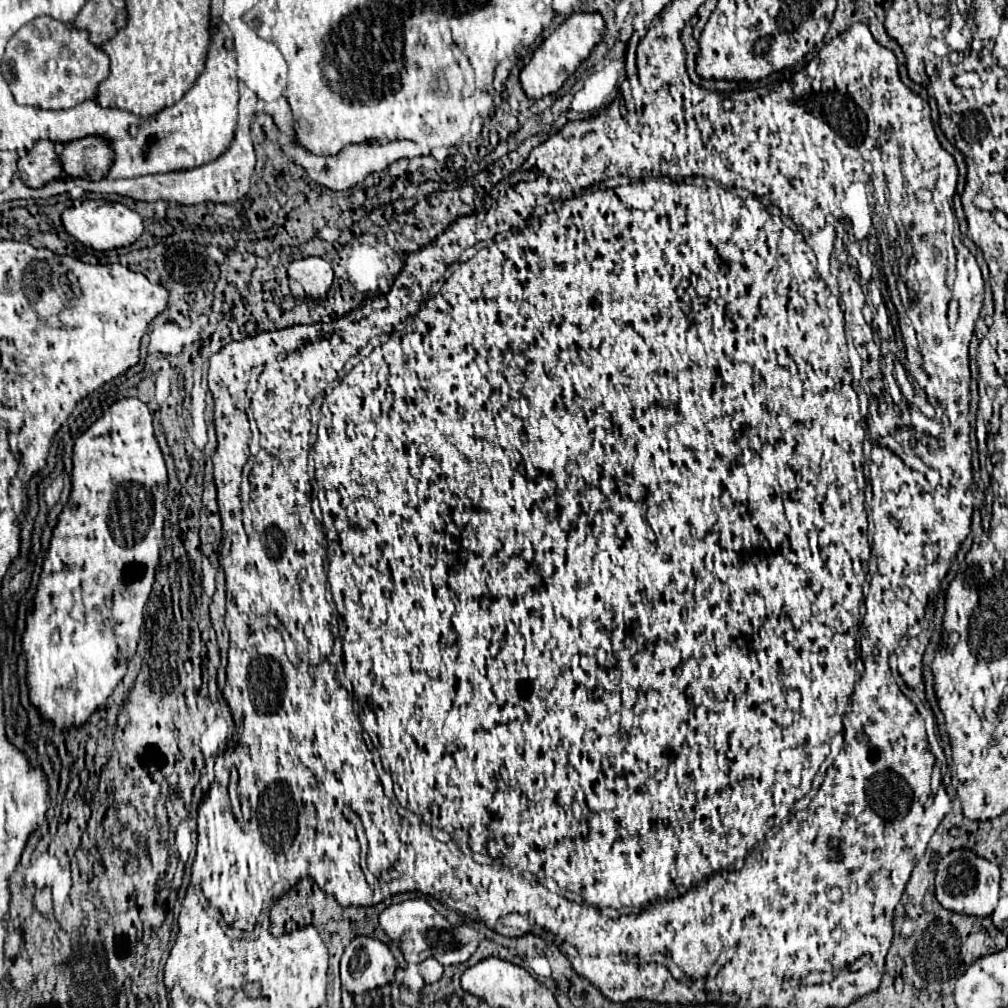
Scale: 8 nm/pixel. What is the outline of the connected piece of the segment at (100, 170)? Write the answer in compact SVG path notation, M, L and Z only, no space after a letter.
M83 137L63 147L61 165L69 177L99 181L109 173L113 151L103 137Z

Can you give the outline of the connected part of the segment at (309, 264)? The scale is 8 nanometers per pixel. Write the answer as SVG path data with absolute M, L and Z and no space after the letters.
M305 257L291 261L287 267L289 279L301 283L305 297L325 299L333 285L333 269L321 257Z

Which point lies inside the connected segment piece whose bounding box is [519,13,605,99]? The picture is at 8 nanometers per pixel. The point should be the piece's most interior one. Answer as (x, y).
(560, 54)

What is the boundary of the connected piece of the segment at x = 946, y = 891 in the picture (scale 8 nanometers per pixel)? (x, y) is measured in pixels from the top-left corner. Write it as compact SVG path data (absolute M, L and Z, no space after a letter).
M969 849L951 851L947 857L941 859L937 867L935 895L937 895L937 901L953 913L989 917L993 915L999 901L999 865L975 855Z

